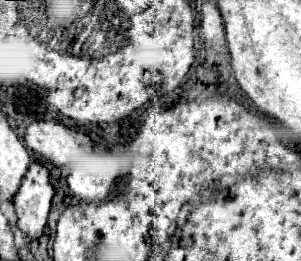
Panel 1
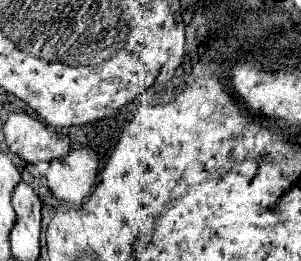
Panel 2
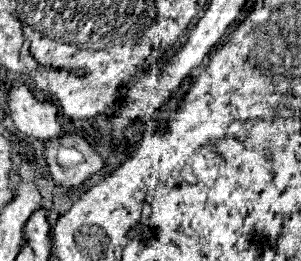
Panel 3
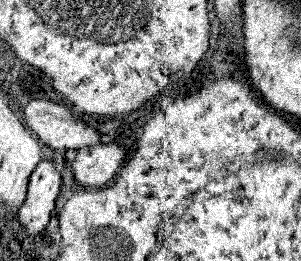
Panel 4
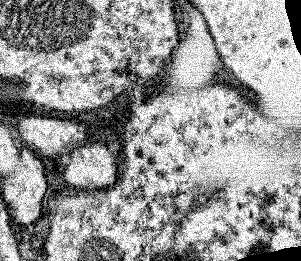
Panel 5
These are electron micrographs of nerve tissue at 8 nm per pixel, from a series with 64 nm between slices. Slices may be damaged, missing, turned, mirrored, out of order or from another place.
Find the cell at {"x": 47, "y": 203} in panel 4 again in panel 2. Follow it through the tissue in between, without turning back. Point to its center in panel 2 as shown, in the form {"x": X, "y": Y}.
{"x": 25, "y": 240}

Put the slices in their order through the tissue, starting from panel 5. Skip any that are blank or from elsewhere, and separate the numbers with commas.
5, 1, 4, 2, 3

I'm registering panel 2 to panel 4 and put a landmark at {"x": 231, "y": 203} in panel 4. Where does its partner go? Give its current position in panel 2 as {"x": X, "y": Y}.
{"x": 203, "y": 218}

